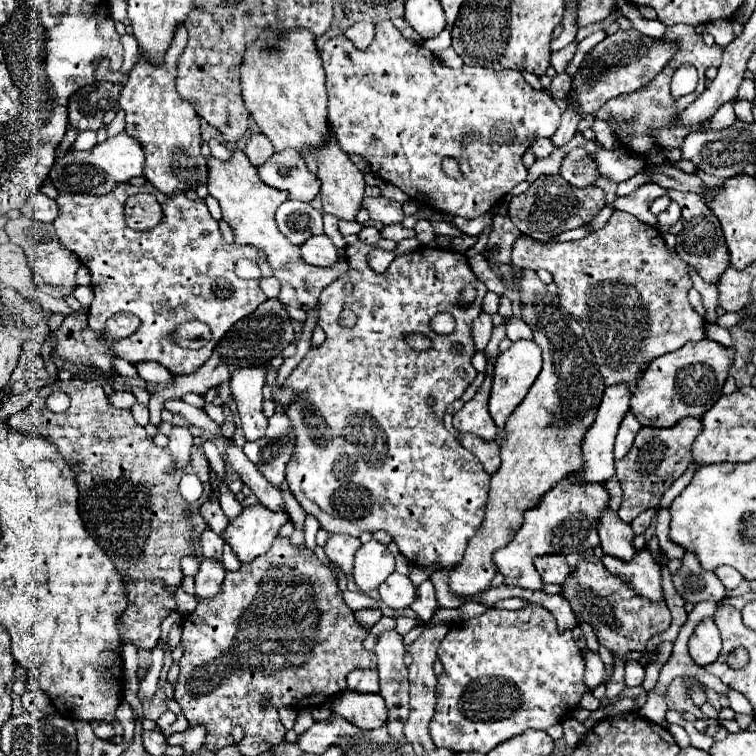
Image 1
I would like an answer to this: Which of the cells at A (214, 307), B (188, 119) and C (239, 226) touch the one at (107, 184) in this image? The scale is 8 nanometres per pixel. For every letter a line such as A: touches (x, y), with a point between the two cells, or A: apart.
A: touches (94, 194)
B: touches (141, 148)
C: apart

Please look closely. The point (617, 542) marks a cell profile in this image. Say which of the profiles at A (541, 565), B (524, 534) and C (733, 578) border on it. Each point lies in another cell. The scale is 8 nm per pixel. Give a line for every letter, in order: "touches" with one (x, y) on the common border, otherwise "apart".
A: apart
B: touches (597, 525)
C: apart

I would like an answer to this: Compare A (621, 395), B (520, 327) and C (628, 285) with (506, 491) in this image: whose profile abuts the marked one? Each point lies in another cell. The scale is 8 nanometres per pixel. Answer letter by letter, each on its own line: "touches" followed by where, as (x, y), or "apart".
A: touches (585, 434)
B: touches (529, 326)
C: touches (583, 338)

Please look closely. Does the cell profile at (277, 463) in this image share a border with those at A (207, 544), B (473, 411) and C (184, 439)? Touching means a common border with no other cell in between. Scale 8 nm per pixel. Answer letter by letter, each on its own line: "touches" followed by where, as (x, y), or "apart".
A: apart
B: apart
C: apart

